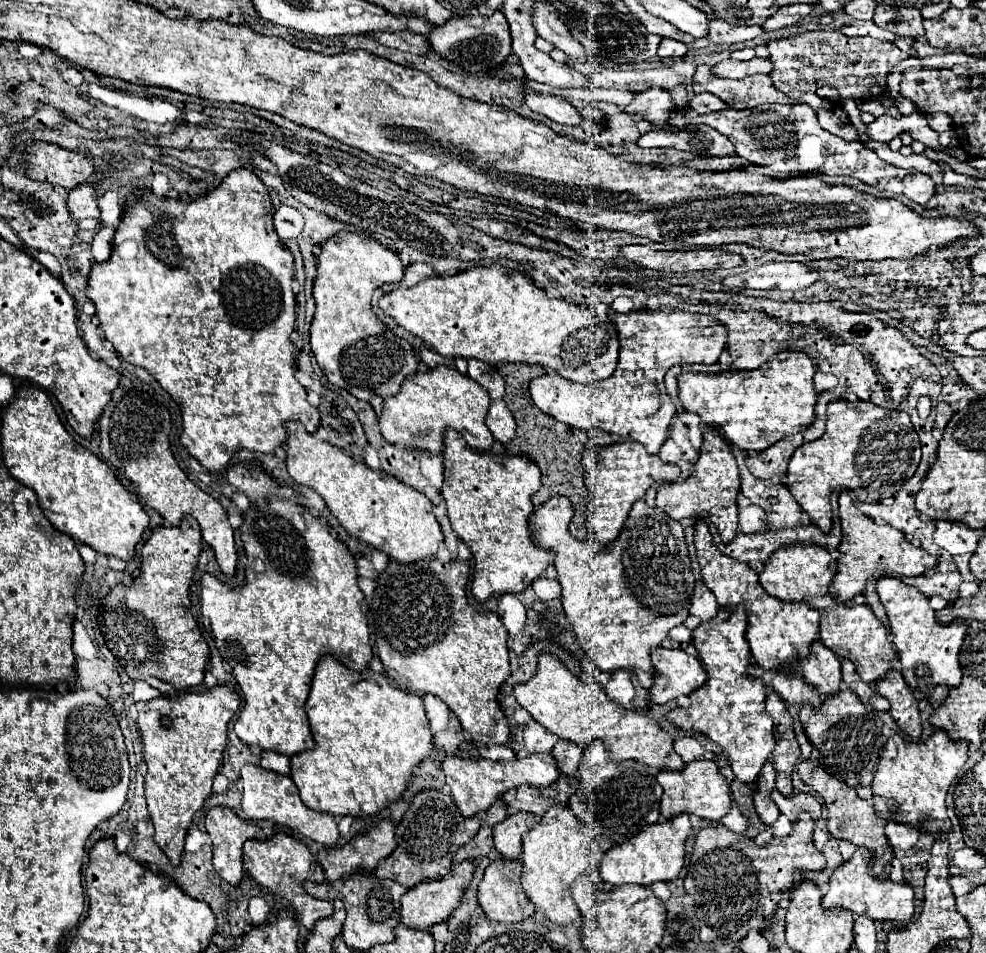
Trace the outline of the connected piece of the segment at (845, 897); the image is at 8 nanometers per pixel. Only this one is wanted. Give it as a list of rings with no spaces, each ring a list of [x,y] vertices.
[[[856,849],[856,853],[830,875],[828,891],[822,897],[822,907],[826,907],[826,909],[842,907],[842,909],[848,909],[856,915],[868,915],[874,921],[898,921],[898,923],[910,921],[912,913],[914,913],[914,889],[912,889],[912,885],[906,881],[896,883],[892,879],[874,877],[872,873],[866,871],[866,867],[862,867],[858,863],[858,855],[862,859],[862,849]]]

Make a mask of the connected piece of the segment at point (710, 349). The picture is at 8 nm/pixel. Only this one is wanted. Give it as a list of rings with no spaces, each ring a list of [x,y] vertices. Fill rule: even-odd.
[[[614,309],[608,311],[610,321],[616,325],[616,331],[620,335],[620,359],[616,365],[616,371],[612,377],[596,383],[576,383],[568,381],[556,373],[546,373],[530,383],[530,395],[534,403],[550,417],[578,429],[602,429],[608,433],[614,433],[618,437],[628,437],[646,447],[650,453],[658,453],[662,447],[670,421],[674,417],[674,403],[664,393],[664,375],[672,365],[678,363],[702,363],[712,365],[718,361],[722,349],[726,347],[728,331],[710,315],[698,315],[698,313],[686,313],[686,311],[630,311],[630,313],[618,313]]]

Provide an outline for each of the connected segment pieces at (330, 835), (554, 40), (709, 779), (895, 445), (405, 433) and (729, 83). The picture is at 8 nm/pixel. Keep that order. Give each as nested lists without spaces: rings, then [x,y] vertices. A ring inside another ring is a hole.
[[[244,765],[240,769],[240,779],[242,779],[242,811],[246,813],[248,819],[252,819],[252,821],[268,819],[282,827],[290,827],[290,829],[302,833],[304,837],[310,837],[326,847],[336,845],[336,841],[340,837],[336,817],[308,809],[302,803],[302,799],[298,797],[298,787],[294,785],[294,781],[290,777],[278,775],[260,765]]]
[[[534,1],[534,27],[538,31],[538,37],[550,41],[556,49],[562,49],[570,59],[584,58],[582,45],[570,35],[568,27],[562,23],[548,1]]]
[[[710,759],[690,761],[684,765],[682,771],[658,771],[656,779],[664,787],[660,813],[666,819],[686,811],[690,815],[698,815],[698,817],[708,819],[708,821],[720,821],[732,807],[730,787],[728,787],[726,779],[720,775],[716,763]]]
[[[834,399],[828,403],[828,425],[820,439],[798,447],[788,465],[788,489],[798,505],[810,515],[810,519],[822,529],[830,531],[830,493],[836,487],[852,491],[858,501],[878,503],[884,497],[892,497],[902,483],[906,483],[920,463],[920,439],[914,431],[910,415],[906,411],[882,409],[868,401],[846,401]]]
[[[438,365],[426,373],[410,375],[400,385],[396,395],[384,399],[384,407],[378,419],[380,433],[386,441],[398,447],[414,447],[418,451],[430,451],[438,455],[442,453],[444,429],[458,429],[470,447],[478,451],[490,451],[494,437],[486,427],[488,405],[490,397],[482,385],[452,367]]]
[[[712,65],[696,69],[692,87],[696,93],[714,93],[732,109],[754,109],[764,103],[790,103],[784,93],[772,87],[770,75],[752,75],[746,79],[724,79],[712,73]]]

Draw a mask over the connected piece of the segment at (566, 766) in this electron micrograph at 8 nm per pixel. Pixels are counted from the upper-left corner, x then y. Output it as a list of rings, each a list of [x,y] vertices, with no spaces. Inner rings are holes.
[[[560,739],[554,749],[552,749],[552,755],[558,763],[558,769],[564,773],[564,775],[576,775],[578,771],[578,761],[580,761],[580,755],[582,755],[582,749],[572,743],[572,741],[564,741]]]

